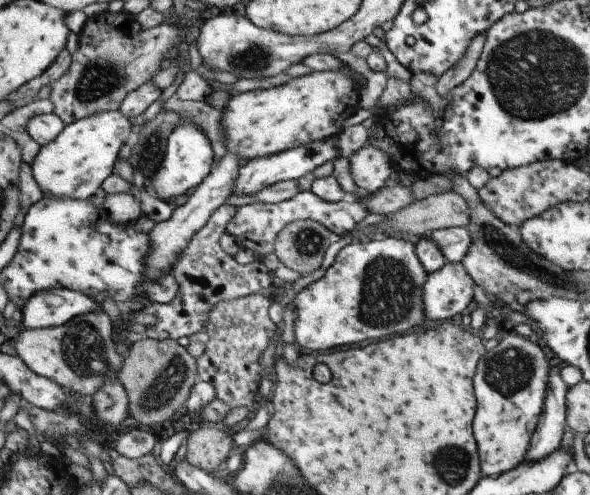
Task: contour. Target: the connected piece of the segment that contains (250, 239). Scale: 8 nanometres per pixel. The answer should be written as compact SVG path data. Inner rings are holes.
M310 189L281 203L263 202L239 206L239 212L229 222L226 232L234 237L240 249L245 251L251 250L255 257L263 260L265 256L275 253L275 244L278 236L281 234L281 230L285 229L285 226L289 226L291 222L310 219L332 230L335 236L341 236L345 232L354 230L357 224L361 224L365 220L367 214L371 214L371 210L359 200L354 201L348 198L344 201L329 203L327 200L321 200Z

